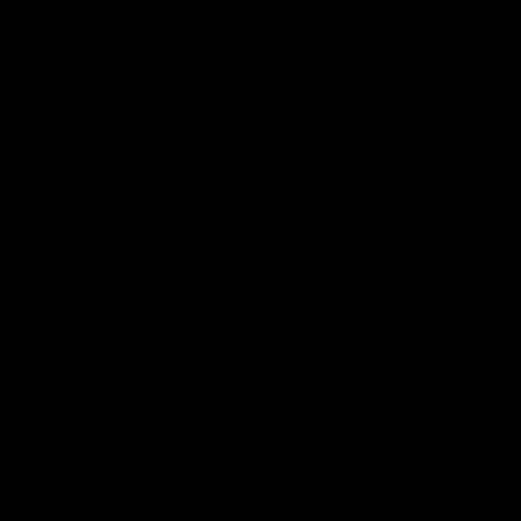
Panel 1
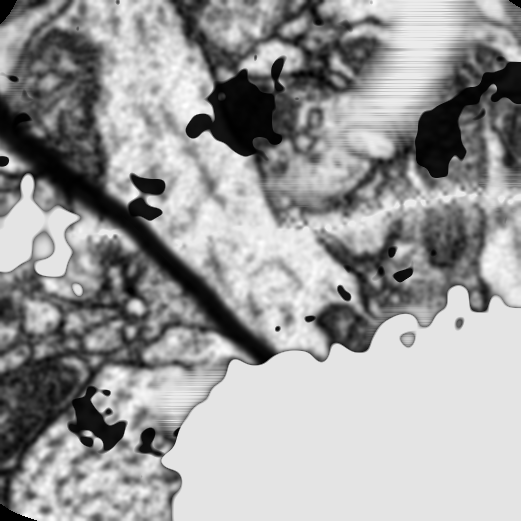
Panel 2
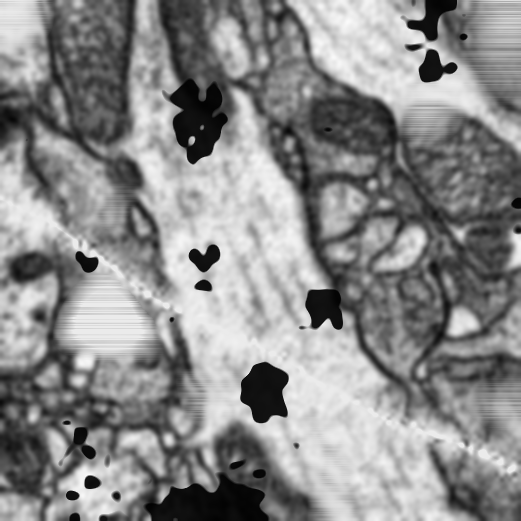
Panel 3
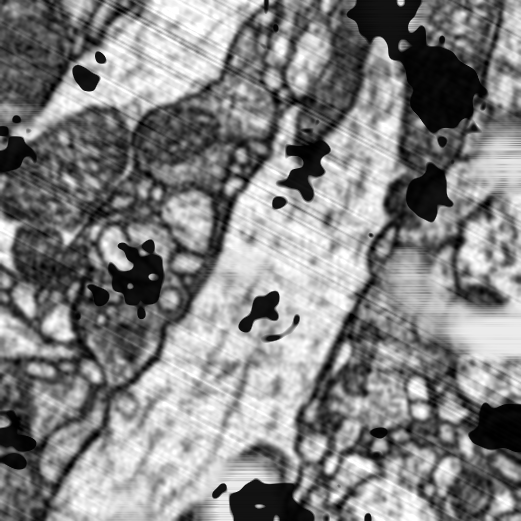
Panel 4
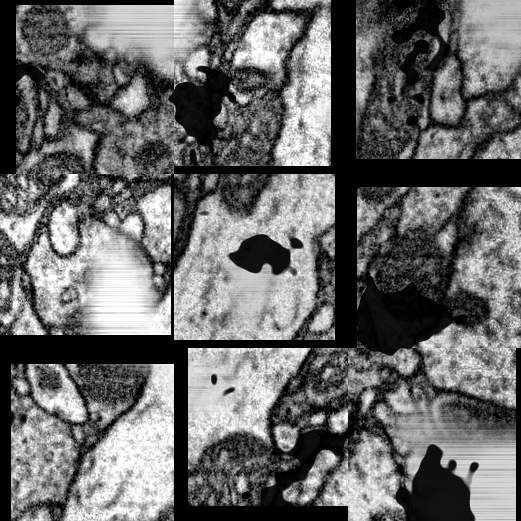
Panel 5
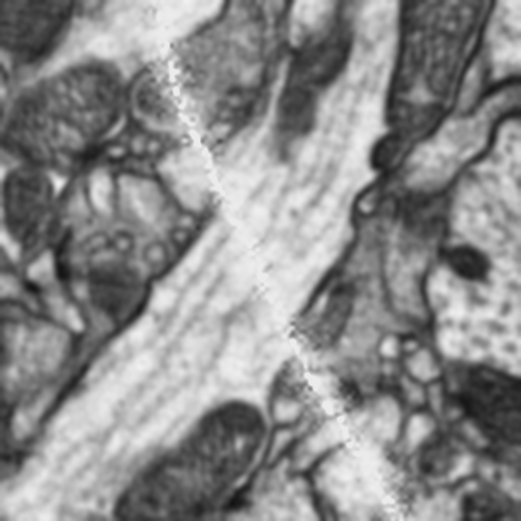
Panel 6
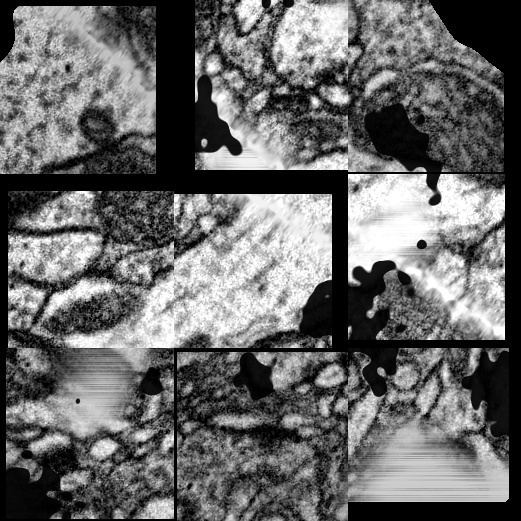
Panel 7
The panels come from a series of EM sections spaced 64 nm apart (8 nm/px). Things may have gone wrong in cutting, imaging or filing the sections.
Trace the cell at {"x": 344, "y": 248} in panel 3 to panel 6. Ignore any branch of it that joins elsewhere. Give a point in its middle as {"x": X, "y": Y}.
{"x": 184, "y": 222}

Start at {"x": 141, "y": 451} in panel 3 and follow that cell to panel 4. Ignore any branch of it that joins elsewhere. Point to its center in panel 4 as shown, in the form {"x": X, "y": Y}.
{"x": 355, "y": 468}

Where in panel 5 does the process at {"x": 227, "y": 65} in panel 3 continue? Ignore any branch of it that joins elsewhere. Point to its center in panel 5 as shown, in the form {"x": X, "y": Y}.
{"x": 258, "y": 66}

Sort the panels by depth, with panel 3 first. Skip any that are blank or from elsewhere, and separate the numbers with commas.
3, 4, 6, 2, 5, 7

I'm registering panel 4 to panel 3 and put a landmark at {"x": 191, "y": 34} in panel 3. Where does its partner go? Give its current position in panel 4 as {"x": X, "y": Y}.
{"x": 344, "y": 51}

